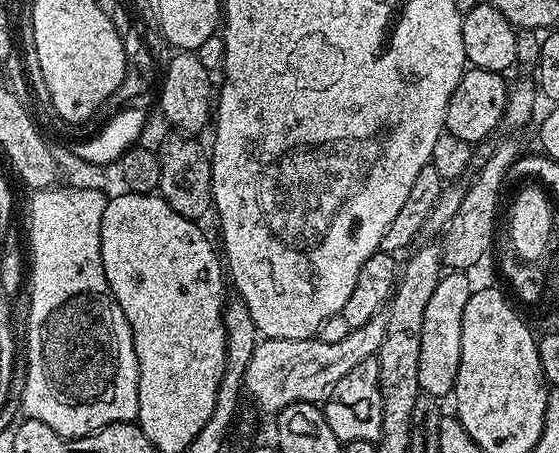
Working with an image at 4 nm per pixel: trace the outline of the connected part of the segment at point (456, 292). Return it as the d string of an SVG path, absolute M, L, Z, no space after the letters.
M447 272L439 279L437 288L433 288L433 296L425 308L425 324L421 324L421 360L417 364L417 380L420 391L430 394L432 398L442 399L442 394L450 395L455 388L457 372L461 364L461 320L465 316L465 304L469 304L469 296L473 293L473 285L463 272Z

